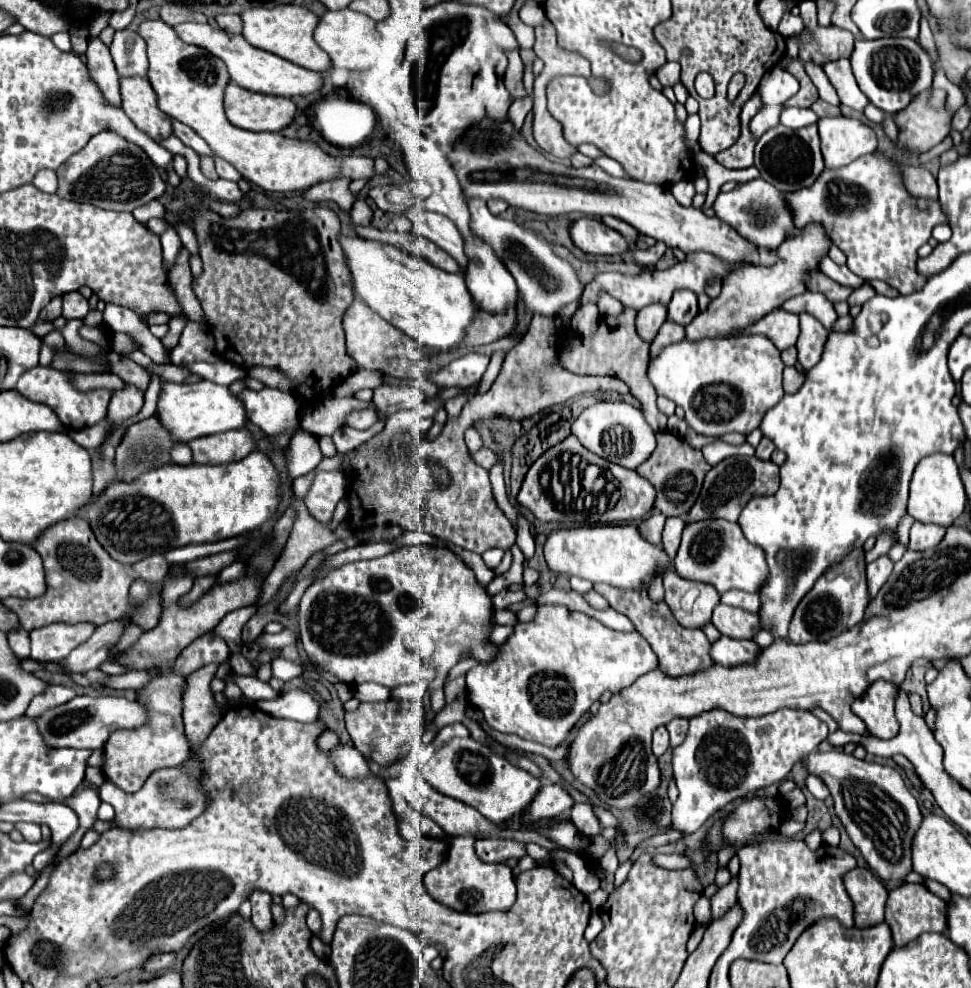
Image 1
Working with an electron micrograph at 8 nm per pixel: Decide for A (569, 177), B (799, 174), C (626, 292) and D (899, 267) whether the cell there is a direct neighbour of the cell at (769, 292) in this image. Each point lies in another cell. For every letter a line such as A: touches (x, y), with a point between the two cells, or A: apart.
A: touches (765, 264)
B: apart
C: touches (734, 270)
D: touches (823, 227)

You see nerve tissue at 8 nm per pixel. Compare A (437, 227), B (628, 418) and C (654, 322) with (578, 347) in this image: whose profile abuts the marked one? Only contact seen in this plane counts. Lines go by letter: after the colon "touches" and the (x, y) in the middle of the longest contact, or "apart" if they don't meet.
A: apart
B: touches (647, 422)
C: touches (635, 318)

